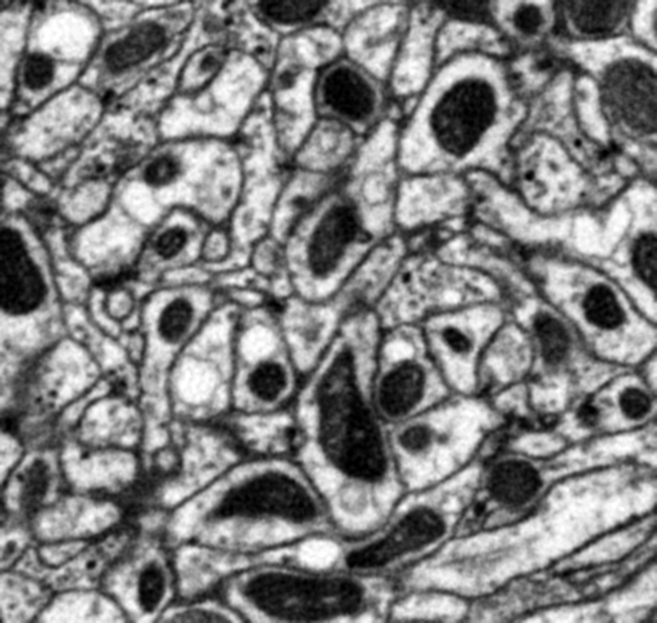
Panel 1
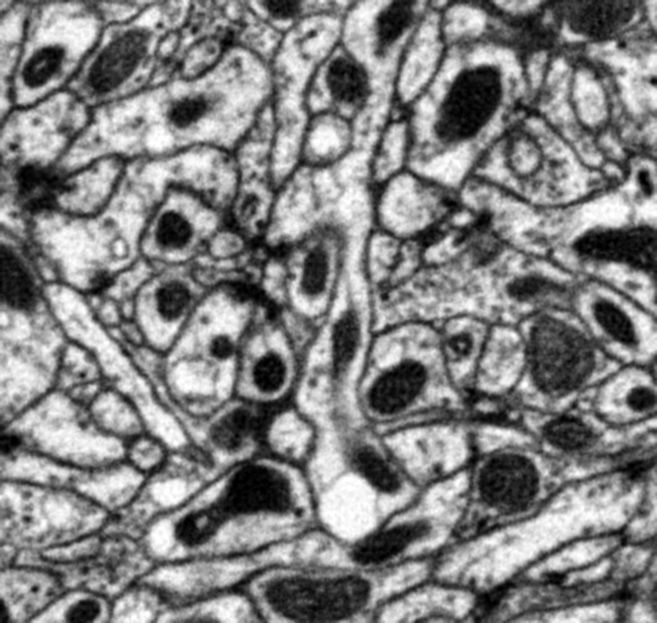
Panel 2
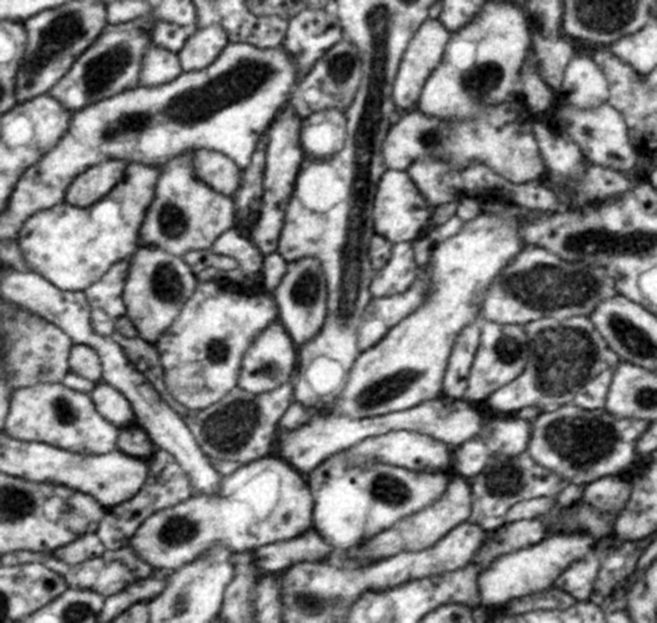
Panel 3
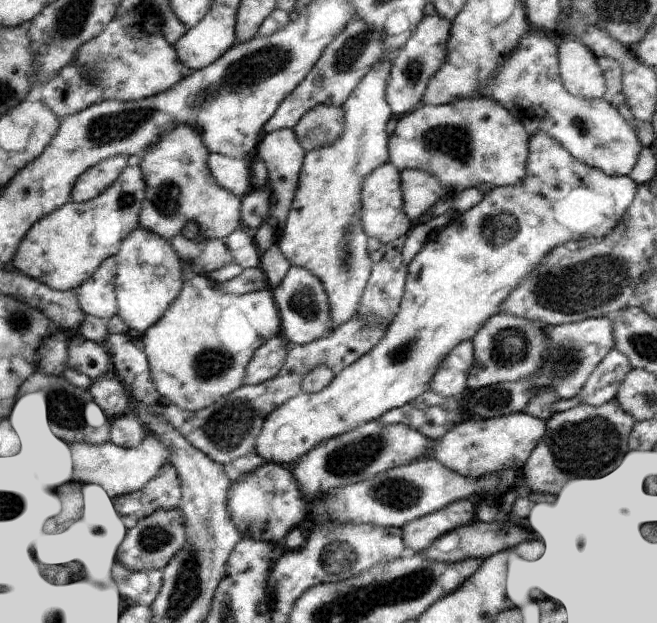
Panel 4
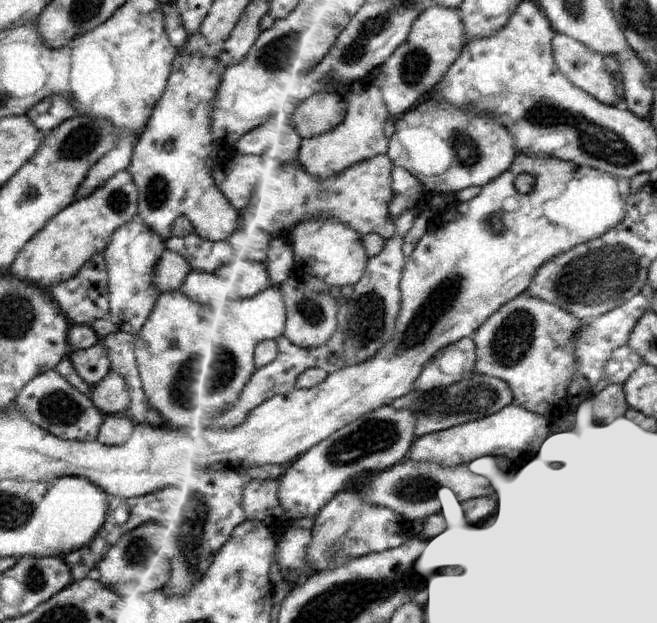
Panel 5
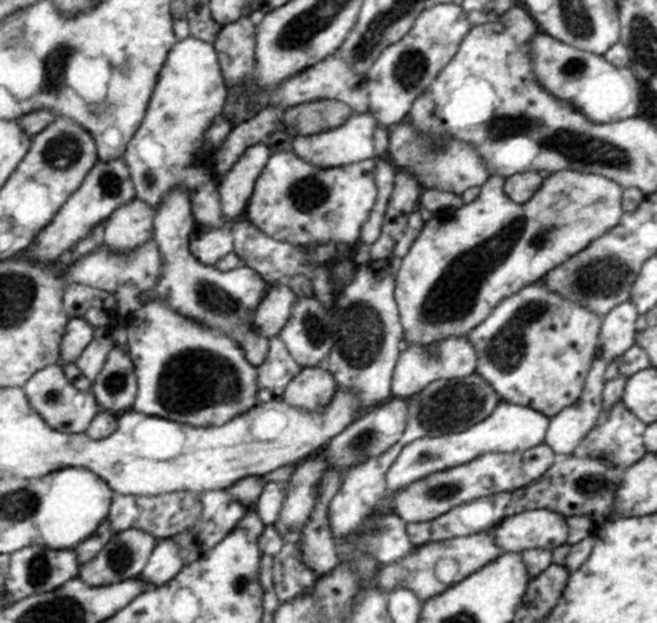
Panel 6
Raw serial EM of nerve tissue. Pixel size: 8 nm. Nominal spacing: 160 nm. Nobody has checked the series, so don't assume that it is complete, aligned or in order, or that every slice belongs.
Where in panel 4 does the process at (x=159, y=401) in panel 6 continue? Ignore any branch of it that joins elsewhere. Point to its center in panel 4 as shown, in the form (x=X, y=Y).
(x=198, y=353)

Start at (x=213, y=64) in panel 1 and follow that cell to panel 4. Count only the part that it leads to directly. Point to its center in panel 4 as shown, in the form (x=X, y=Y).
(x=203, y=44)

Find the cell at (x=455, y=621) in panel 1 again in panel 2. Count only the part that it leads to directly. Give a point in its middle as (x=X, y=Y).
(x=429, y=600)

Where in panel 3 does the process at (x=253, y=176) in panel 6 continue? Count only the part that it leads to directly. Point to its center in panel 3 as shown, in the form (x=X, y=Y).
(x=220, y=173)

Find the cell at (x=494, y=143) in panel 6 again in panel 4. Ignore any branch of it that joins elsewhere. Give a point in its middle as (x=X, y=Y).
(x=594, y=131)

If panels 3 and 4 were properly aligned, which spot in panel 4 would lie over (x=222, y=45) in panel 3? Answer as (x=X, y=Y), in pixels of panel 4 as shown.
(x=222, y=45)

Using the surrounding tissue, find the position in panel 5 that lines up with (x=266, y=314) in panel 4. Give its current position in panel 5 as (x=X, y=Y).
(x=268, y=309)

